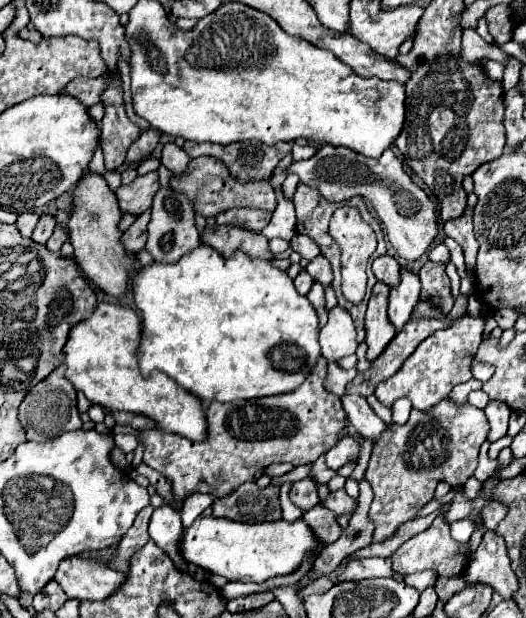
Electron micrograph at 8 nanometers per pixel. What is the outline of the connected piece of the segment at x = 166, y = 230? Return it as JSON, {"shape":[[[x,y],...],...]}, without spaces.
{"shape":[[[160,189],[152,203],[152,219],[148,223],[146,251],[158,263],[176,263],[198,245],[200,245],[200,237],[194,225],[194,209],[188,197],[184,197],[182,193],[176,193],[174,189]]]}

